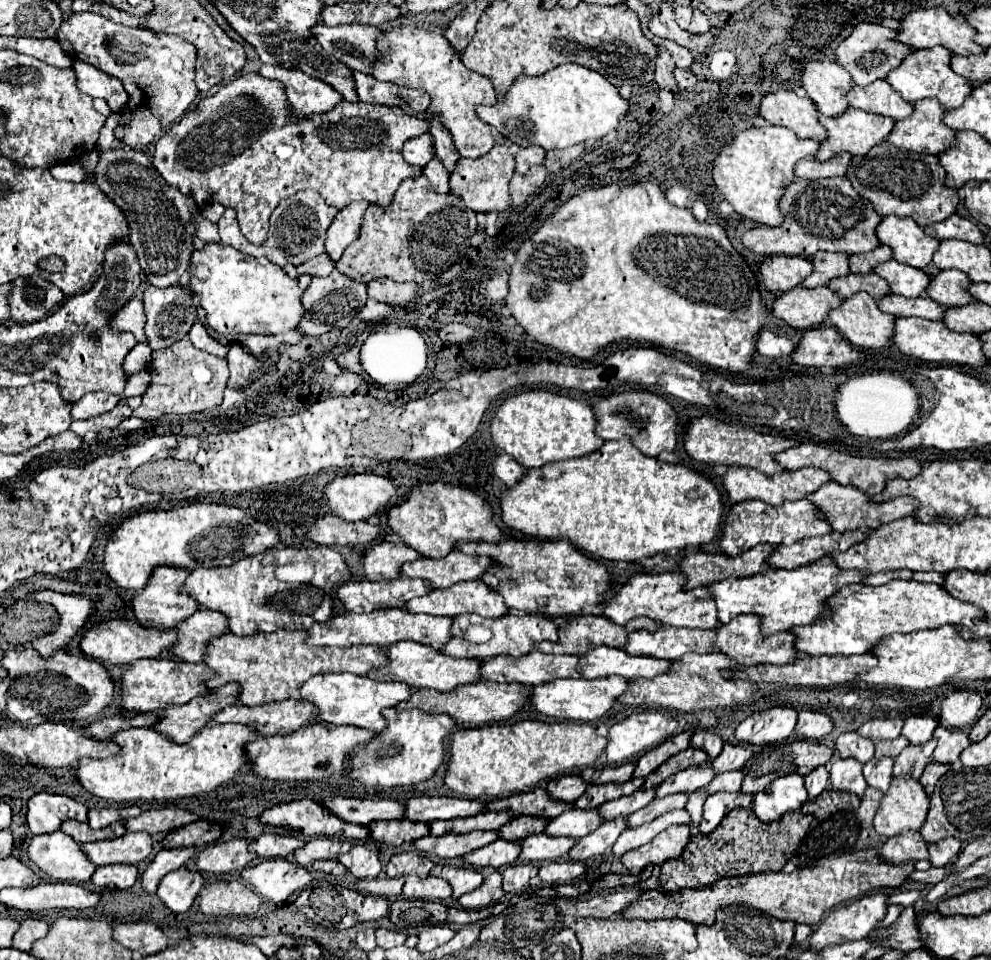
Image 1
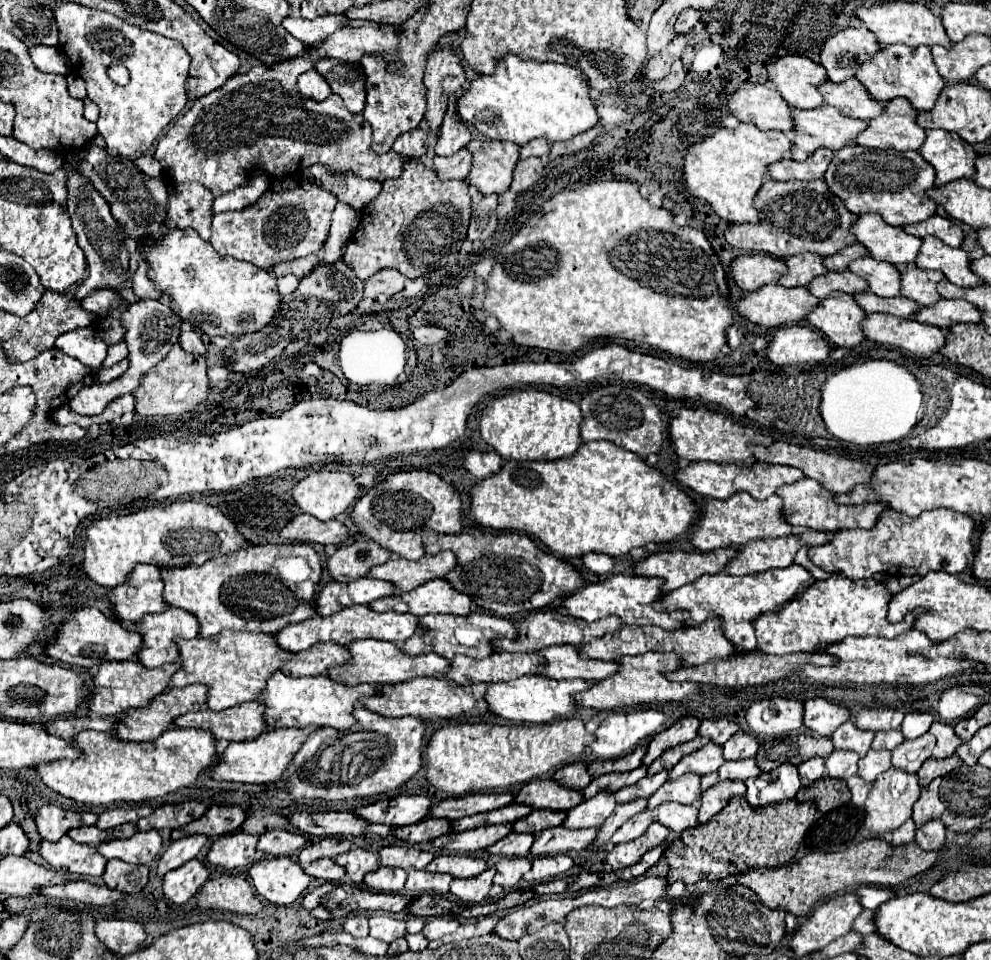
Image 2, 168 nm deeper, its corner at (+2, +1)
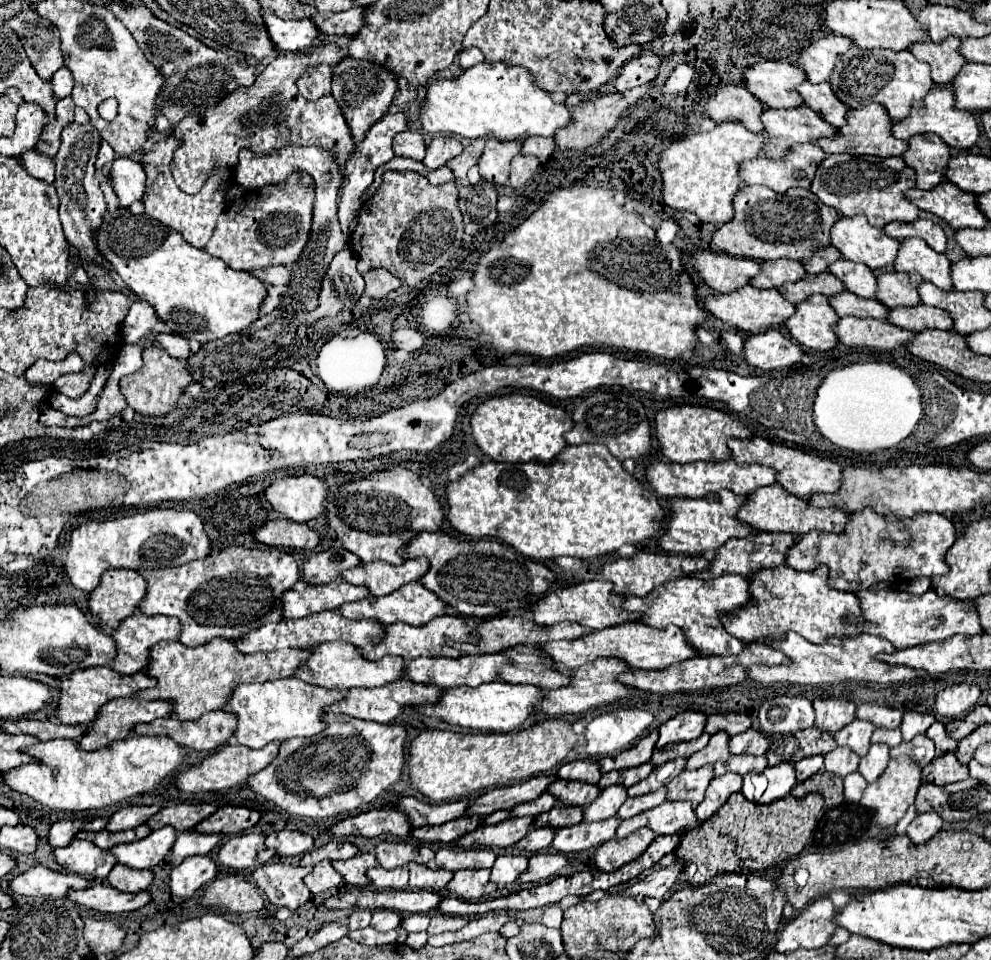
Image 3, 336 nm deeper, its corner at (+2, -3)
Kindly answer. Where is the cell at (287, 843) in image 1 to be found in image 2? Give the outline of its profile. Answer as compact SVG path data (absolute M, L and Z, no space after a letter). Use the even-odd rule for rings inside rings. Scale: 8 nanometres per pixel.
M272 830L272 832L266 832L260 836L258 850L266 852L270 856L288 856L288 854L302 850L304 844L306 844L306 840L302 834L286 832L286 830Z

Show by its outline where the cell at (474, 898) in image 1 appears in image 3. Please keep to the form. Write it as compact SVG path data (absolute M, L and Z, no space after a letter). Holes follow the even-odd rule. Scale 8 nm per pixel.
M458 870L446 888L462 900L478 902L484 898L484 884L488 880L490 870Z

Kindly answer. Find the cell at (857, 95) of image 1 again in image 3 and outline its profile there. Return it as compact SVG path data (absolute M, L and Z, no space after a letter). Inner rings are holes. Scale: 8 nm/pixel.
M802 82L796 86L796 92L802 96L804 104L816 110L818 114L822 114L822 118L830 122L830 126L840 128L846 124L848 108L842 102L838 102L838 98L834 98L828 82L820 82L820 84Z

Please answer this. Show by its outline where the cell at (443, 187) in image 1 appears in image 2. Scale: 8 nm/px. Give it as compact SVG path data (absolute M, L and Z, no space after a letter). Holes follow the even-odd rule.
M460 150L454 156L442 158L442 156L434 156L434 170L438 174L438 178L442 180L466 180L468 172L470 172L470 154L468 150Z

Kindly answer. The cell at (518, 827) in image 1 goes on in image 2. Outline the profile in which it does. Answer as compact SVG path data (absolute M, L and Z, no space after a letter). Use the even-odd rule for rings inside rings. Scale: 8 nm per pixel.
M532 810L526 818L512 824L514 832L530 832L540 834L546 828L560 826L566 818L566 812L552 812L552 810Z

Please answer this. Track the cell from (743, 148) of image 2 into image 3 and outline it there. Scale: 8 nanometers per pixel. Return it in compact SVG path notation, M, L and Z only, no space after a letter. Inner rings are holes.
M724 122L714 130L702 134L688 134L686 138L672 142L658 158L658 170L662 174L662 198L664 204L674 210L688 210L698 216L700 222L724 224L730 222L732 196L738 192L742 180L738 176L738 164L762 156L766 138L752 134L740 122Z

